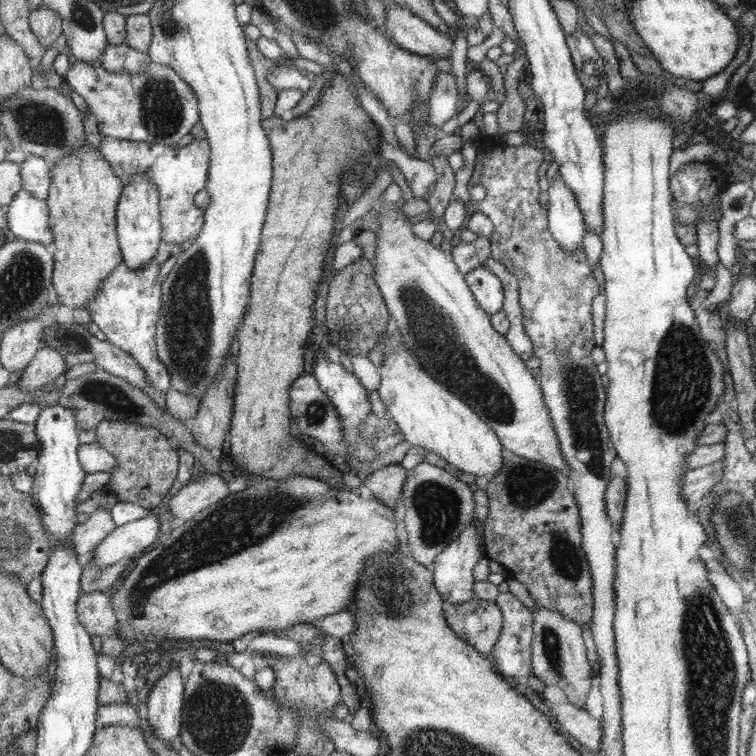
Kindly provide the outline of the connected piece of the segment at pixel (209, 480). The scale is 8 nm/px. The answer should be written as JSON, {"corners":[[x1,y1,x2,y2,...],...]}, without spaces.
{"corners":[[202,474,200,478,184,485,168,502,168,510,174,518,190,520,212,504,230,495,228,478,222,474]]}

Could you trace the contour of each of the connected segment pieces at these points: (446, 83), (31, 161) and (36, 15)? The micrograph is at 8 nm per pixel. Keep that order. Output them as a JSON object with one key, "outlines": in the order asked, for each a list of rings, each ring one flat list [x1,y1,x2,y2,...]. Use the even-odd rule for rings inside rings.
{"outlines":[[[439,71,437,74,437,83,433,86,431,96,428,98,429,104,429,121,438,129,446,124,450,118,457,114,459,93,454,73]],[[27,154,27,158,19,167,23,189,31,192,38,200,45,200,52,186,53,164,45,158]],[[39,7,38,10,32,10,29,16,29,27,46,49,64,33,62,18,48,8]]]}

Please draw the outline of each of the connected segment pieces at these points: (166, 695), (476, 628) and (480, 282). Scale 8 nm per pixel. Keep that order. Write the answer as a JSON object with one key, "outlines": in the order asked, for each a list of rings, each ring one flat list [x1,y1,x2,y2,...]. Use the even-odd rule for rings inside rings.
{"outlines":[[[178,670,168,672,166,676,162,676,153,685,148,695,148,702,144,705,144,713,148,718,150,731,154,736,159,736,166,743,173,744,181,733,181,728,184,726,184,691,185,685,182,685,182,676]],[[478,597,462,604,452,604,446,600,444,609,449,627,459,637,484,656,491,654,503,625,502,611,496,603]],[[482,266,466,273,465,280,469,282,469,288,482,309,485,309,491,316,502,310,504,292,498,276]]]}

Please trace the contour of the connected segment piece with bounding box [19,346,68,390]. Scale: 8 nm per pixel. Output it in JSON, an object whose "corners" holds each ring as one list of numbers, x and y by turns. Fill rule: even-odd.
{"corners":[[44,346,31,364,23,370,19,378,21,388,23,390,42,388,55,381,67,367,66,361,58,354,58,351]]}

